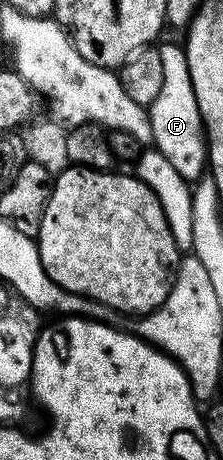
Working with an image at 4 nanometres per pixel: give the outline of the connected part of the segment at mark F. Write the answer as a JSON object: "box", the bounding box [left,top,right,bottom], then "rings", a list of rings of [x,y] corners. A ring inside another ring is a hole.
{"box":[148,42,207,182],"rings":[[[168,42],[159,45],[162,59],[163,82],[161,93],[148,106],[151,118],[152,141],[155,149],[166,156],[176,171],[187,182],[194,182],[207,167],[207,139],[203,120],[198,110],[197,96],[190,82],[189,64],[183,47]]]}

